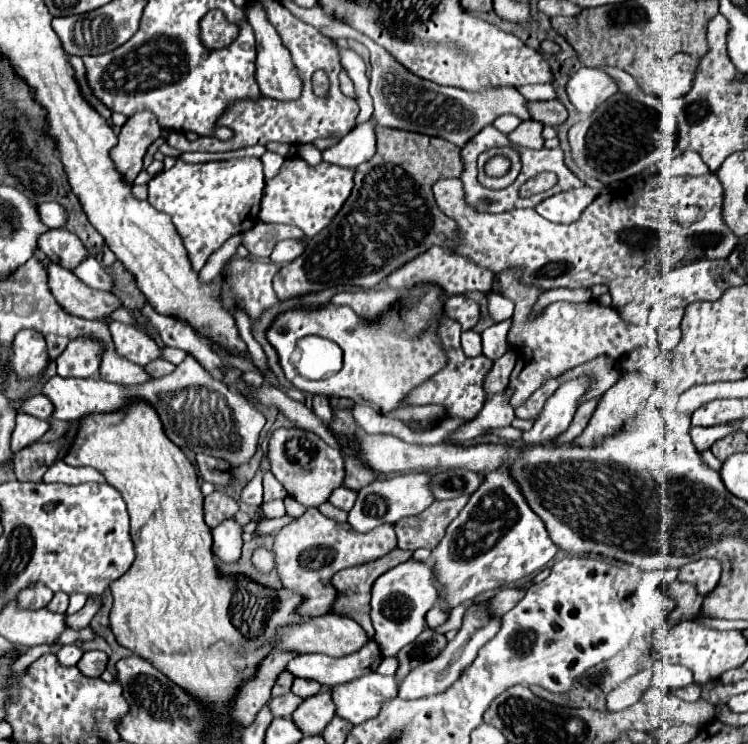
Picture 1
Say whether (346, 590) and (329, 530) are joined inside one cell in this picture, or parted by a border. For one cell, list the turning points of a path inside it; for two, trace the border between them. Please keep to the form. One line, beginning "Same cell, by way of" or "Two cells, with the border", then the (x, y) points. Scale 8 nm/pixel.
Two cells, with the border (333, 605), (337, 600), (337, 590), (334, 590), (334, 585), (331, 583), (333, 575), (336, 575), (343, 569), (347, 569), (347, 567), (360, 565)

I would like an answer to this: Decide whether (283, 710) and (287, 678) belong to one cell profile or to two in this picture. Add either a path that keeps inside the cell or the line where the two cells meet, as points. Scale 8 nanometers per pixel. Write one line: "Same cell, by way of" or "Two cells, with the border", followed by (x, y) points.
Two cells, with the border (271, 698), (280, 697), (281, 695), (286, 695), (290, 692)

